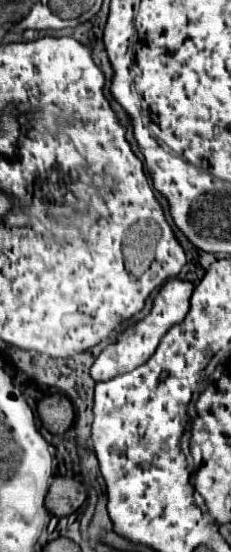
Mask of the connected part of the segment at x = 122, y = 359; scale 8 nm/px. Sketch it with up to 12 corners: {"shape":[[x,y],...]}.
{"shape":[[193,283],[161,287],[151,313],[91,365],[95,381],[137,369],[189,311]]}

